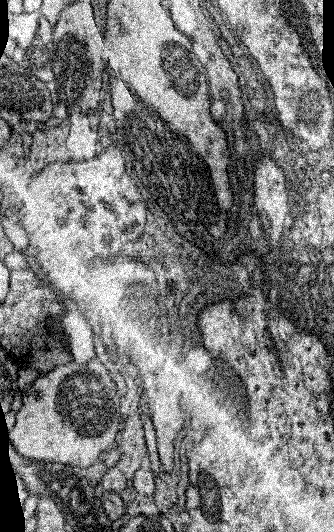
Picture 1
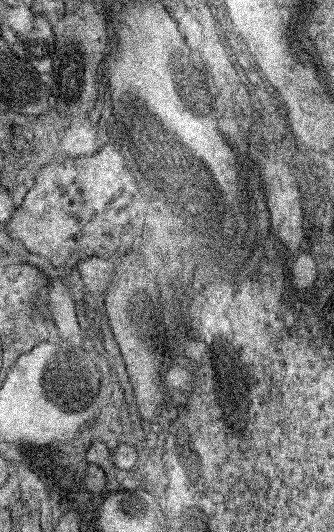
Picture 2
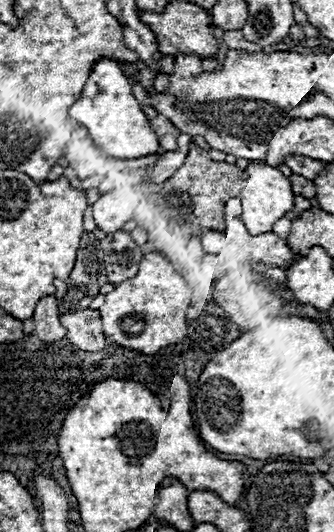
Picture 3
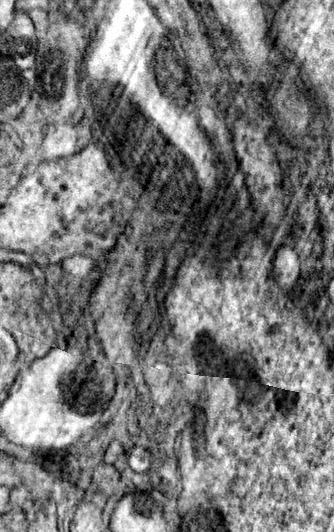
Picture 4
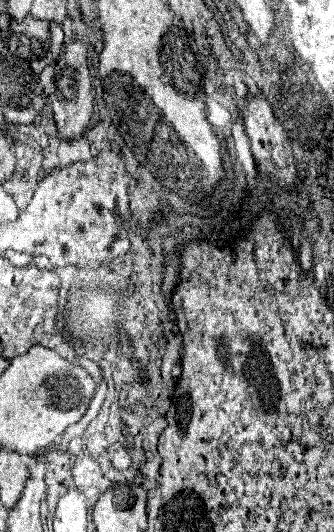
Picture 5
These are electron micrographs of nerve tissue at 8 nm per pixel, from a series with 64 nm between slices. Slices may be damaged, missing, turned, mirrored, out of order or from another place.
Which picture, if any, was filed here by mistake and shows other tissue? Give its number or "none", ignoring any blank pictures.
3

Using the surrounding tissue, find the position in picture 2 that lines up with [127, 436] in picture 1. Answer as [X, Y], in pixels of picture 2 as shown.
[111, 411]

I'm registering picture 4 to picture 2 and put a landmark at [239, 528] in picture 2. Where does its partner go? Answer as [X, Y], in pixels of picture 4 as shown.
[256, 531]

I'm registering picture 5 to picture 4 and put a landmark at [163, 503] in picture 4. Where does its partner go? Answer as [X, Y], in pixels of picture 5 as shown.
[146, 500]

